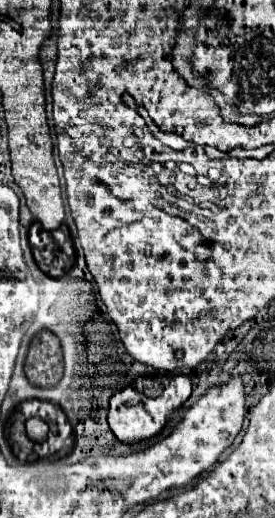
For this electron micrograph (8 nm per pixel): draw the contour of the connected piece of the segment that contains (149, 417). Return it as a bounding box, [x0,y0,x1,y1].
[108,375,192,441]

